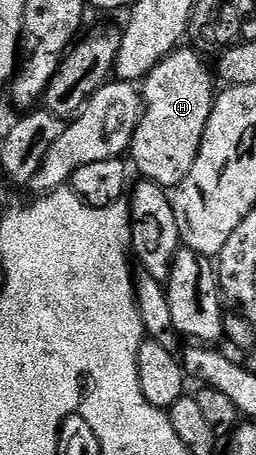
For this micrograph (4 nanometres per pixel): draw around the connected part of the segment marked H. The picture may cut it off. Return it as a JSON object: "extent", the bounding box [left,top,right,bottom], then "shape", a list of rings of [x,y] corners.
{"extent":[128,47,215,191],"shape":[[[178,47],[158,63],[145,76],[143,82],[143,112],[141,122],[133,135],[133,142],[129,145],[128,156],[133,157],[132,168],[141,172],[140,176],[156,185],[162,185],[166,191],[172,190],[186,178],[188,171],[195,164],[199,155],[200,144],[203,143],[203,131],[207,127],[207,119],[213,110],[215,100],[215,73],[204,61],[202,54],[192,47]]]}

